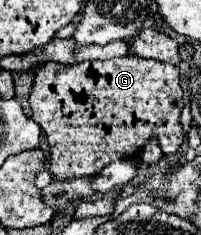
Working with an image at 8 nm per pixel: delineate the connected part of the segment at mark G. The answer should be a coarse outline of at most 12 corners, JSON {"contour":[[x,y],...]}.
{"contour":[[135,55],[35,71],[57,181],[183,143],[179,67]]}

